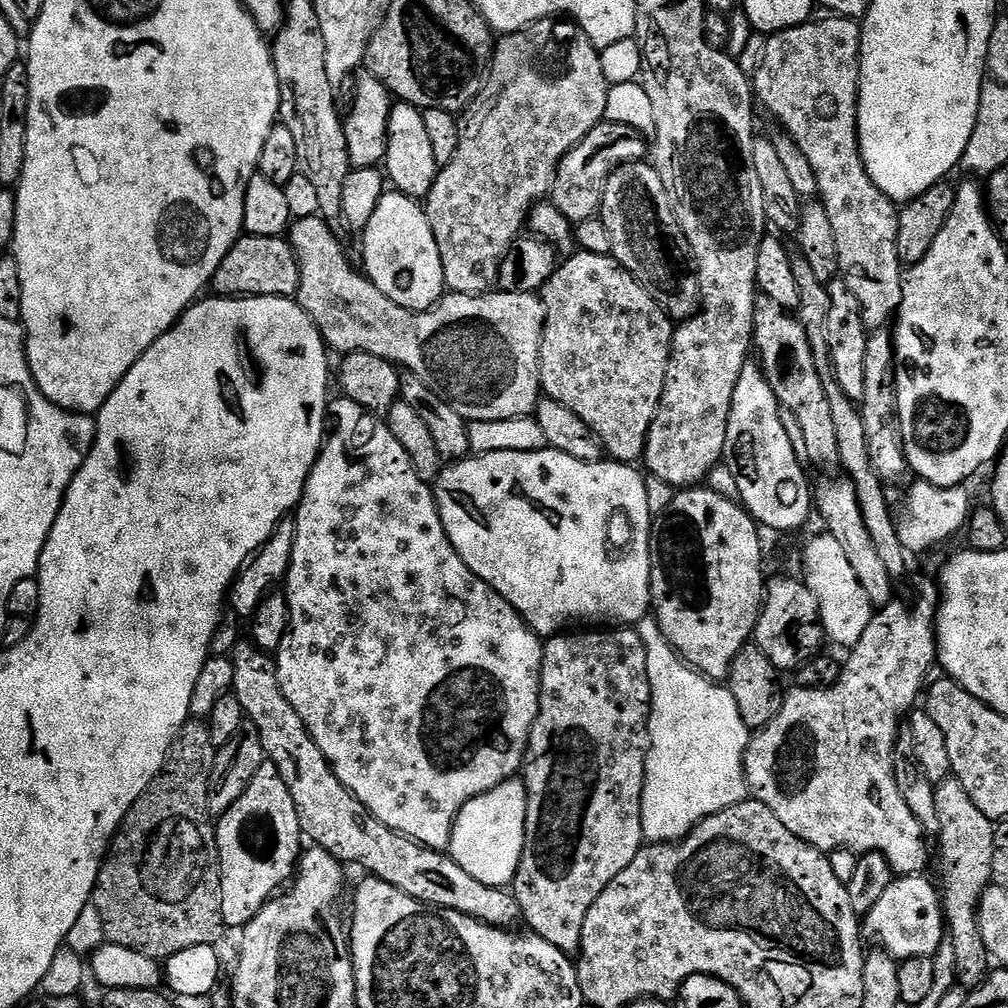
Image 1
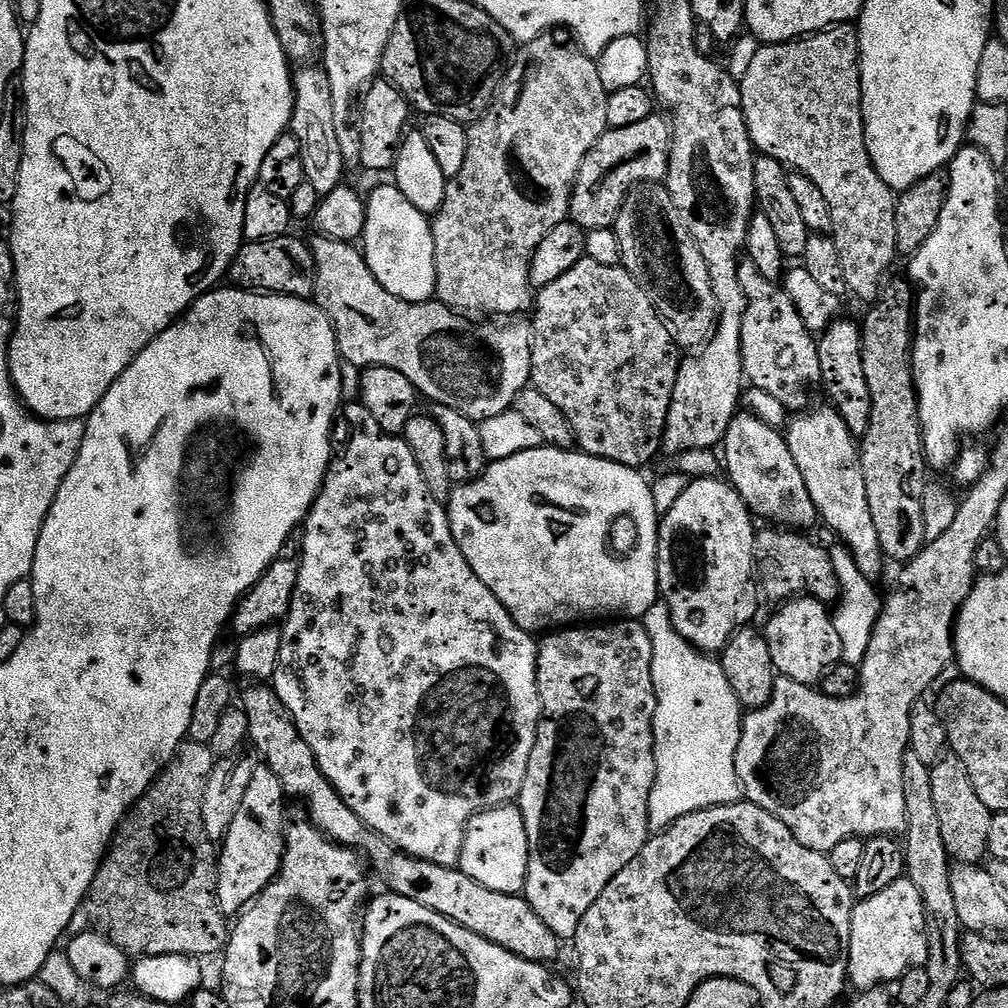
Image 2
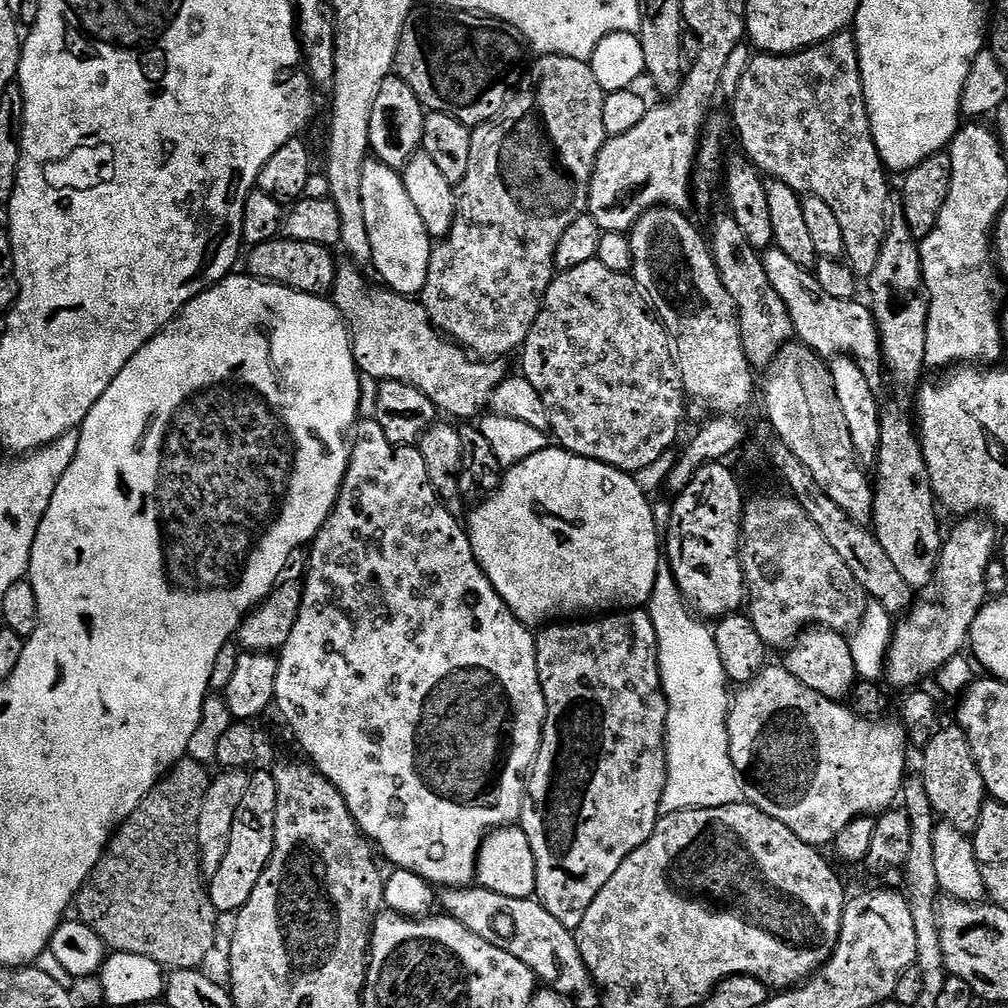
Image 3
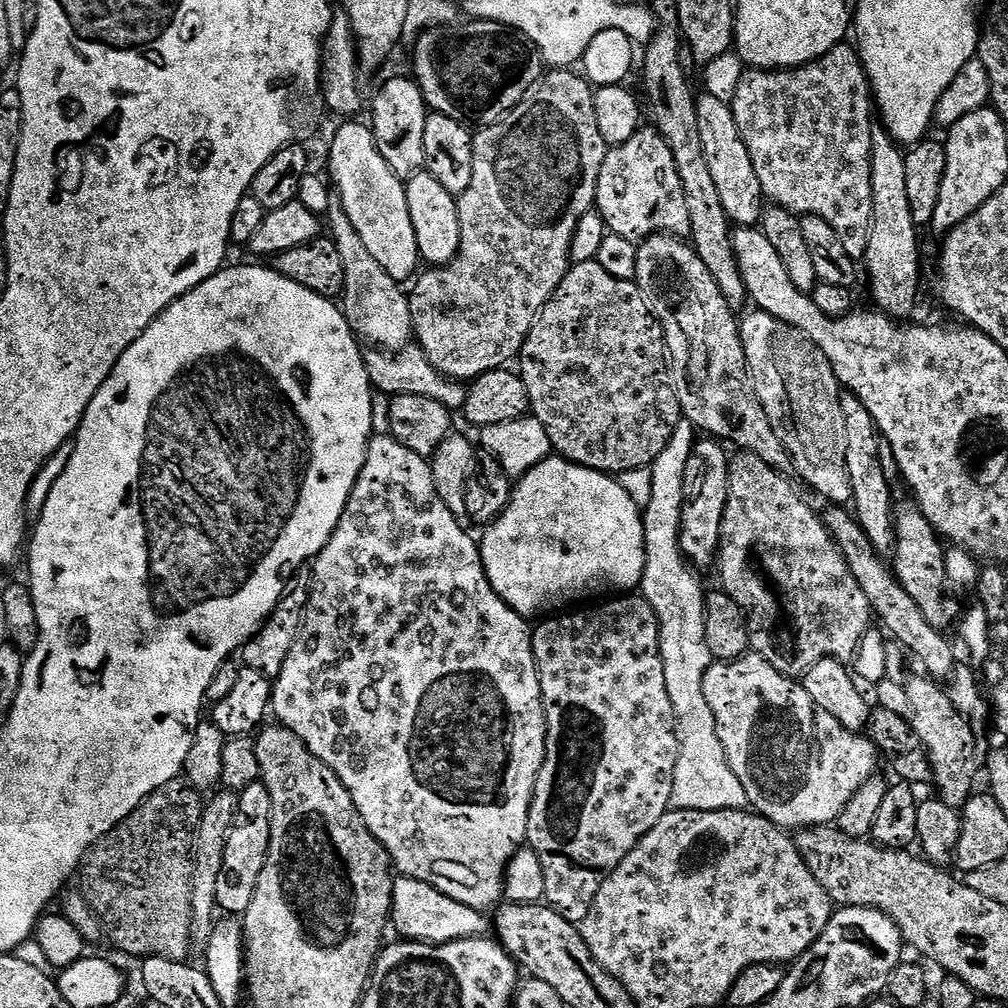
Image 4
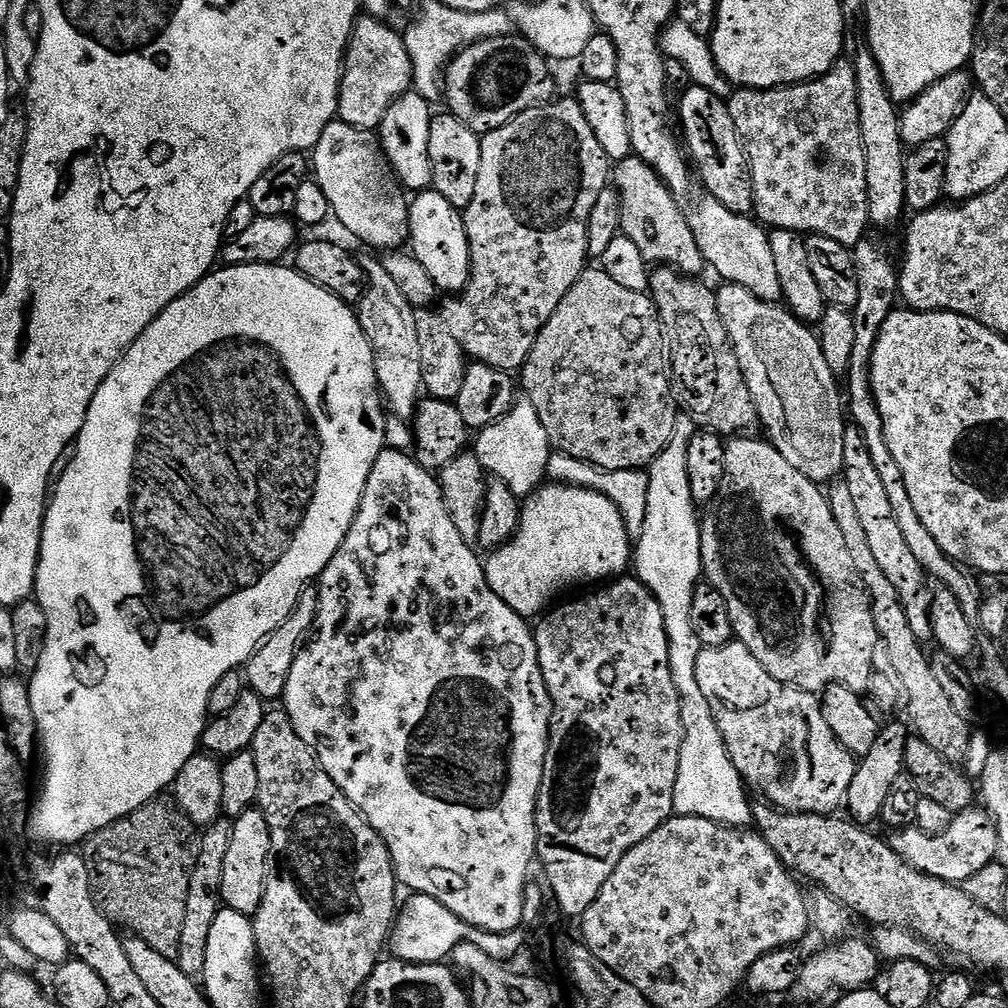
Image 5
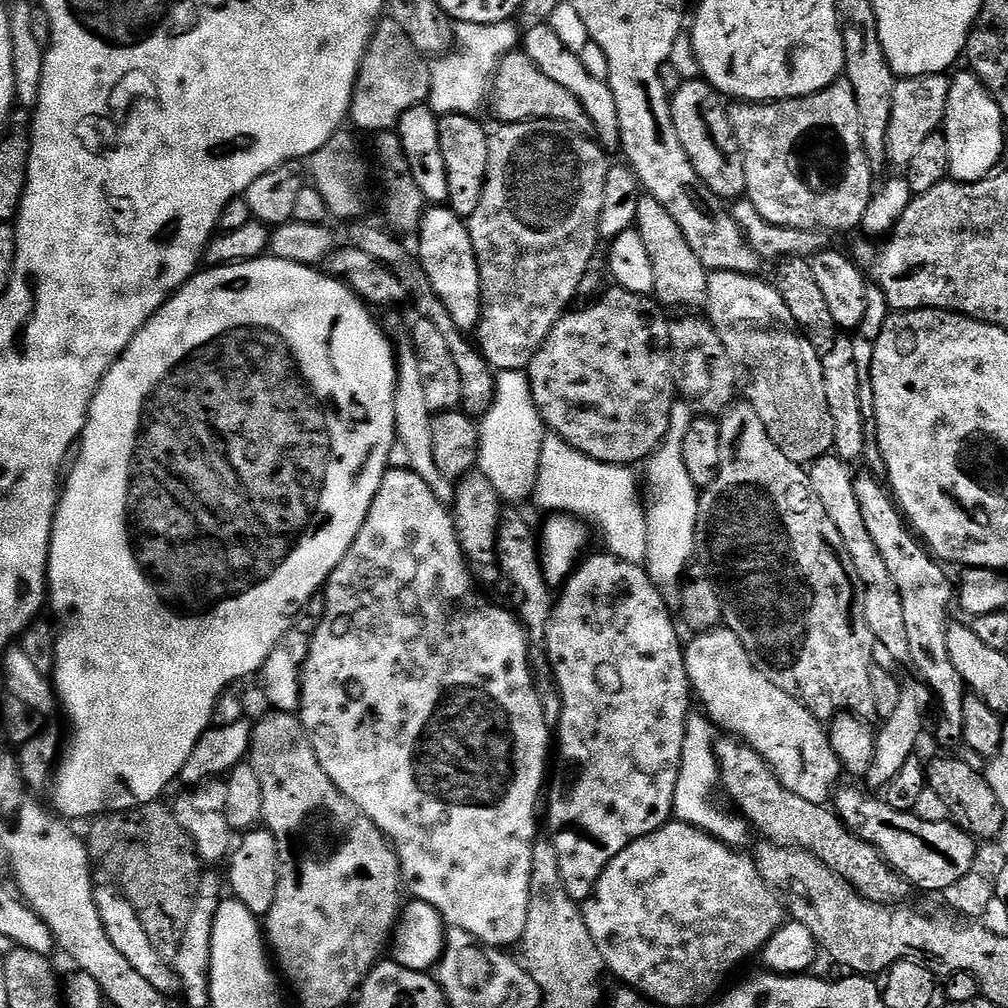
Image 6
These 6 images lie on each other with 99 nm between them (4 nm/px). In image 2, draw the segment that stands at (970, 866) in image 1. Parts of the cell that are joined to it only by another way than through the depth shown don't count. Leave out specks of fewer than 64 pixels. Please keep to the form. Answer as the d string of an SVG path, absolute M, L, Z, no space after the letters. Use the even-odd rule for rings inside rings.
M945 754L931 765L931 769L934 806L938 809L942 842L946 842L949 857L962 864L980 864L988 856L990 822L994 813L982 798L978 798L978 790L974 790L974 782L970 782L970 774L966 774L966 766L962 766L957 756Z

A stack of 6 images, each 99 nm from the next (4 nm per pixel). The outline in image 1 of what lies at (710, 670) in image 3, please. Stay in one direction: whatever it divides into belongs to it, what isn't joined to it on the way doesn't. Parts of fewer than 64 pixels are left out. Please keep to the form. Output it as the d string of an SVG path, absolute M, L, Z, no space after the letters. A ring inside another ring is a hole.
M655 615L643 616L634 626L638 638L642 638L642 646L646 646L646 674L650 678L650 690L652 691L652 713L648 719L648 733L650 742L648 743L648 757L646 758L646 774L644 775L644 789L642 790L642 802L640 803L640 817L642 818L642 830L645 841L653 844L675 844L676 841L684 839L692 833L696 825L701 824L706 818L718 814L735 804L741 804L743 800L749 799L748 784L744 781L744 755L748 749L750 730L746 722L742 722L742 714L738 714L738 702L734 702L734 694L723 683L709 680L708 677L696 671L695 668L688 667L681 660L675 648L670 646L670 642L662 634L658 626Z

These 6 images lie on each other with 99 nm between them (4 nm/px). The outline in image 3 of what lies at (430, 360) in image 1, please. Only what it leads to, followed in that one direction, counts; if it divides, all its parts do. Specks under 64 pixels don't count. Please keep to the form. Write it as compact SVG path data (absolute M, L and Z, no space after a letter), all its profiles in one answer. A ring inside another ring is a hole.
M337 267L336 284L332 287L330 299L350 333L352 356L361 373L365 377L373 376L376 382L397 380L413 384L436 404L441 413L449 412L457 416L452 417L457 421L468 422L471 416L479 417L489 407L496 387L506 378L506 371L500 365L503 363L470 358L459 344L432 327L428 311L415 299L399 296L384 286L368 288L360 273L363 271L351 267Z

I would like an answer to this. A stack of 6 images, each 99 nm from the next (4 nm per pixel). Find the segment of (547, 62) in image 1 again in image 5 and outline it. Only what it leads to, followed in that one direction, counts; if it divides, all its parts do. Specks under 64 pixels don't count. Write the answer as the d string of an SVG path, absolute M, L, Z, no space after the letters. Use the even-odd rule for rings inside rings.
M556 98L549 103L537 104L534 108L527 108L522 114L518 114L510 122L506 122L506 126L502 126L493 132L485 132L480 137L482 167L478 169L478 187L474 190L474 199L470 202L470 206L463 209L462 212L466 234L470 242L472 277L468 279L467 288L463 292L445 299L448 301L444 305L441 303L431 310L420 310L416 313L418 342L422 342L422 382L424 383L424 392L431 399L456 401L458 390L462 390L462 382L464 381L464 369L466 367L464 352L466 355L472 356L468 358L473 361L489 364L509 374L515 373L515 368L516 371L523 369L530 350L534 350L534 342L538 338L542 326L546 326L546 322L550 322L550 314L554 314L554 310L558 310L558 302L562 302L562 298L566 298L566 294L570 294L570 286L574 286L574 282L578 282L578 278L586 270L586 265L590 260L588 255L588 223L590 222L590 214L594 210L594 202L598 202L598 194L602 194L602 190L609 187L610 161L602 150L598 138L594 138L594 130L590 130L590 122L586 122L579 99L560 99Z

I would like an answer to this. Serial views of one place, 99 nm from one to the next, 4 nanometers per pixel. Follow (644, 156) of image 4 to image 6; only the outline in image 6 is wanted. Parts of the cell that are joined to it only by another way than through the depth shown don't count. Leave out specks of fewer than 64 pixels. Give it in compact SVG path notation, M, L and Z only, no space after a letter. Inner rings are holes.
M641 195L634 227L640 233L646 251L650 254L650 262L654 265L655 299L668 310L671 308L703 309L708 302L710 273L702 266L702 262L698 262L698 254L690 250L690 242L686 242L686 234L682 234L678 222L674 222L674 218L666 214L666 206L662 206L662 202L658 202L652 196Z

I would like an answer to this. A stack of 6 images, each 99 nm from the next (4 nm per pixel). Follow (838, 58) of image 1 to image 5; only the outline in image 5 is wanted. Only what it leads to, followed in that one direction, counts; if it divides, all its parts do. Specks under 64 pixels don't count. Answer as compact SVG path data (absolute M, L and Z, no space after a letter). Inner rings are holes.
M838 62L826 74L817 80L807 80L801 84L784 84L780 88L736 88L727 98L730 118L734 118L740 140L744 143L744 152L748 156L748 169L752 175L754 190L754 216L759 223L775 230L785 228L791 232L834 238L847 248L854 249L863 240L870 228L868 219L868 187L866 186L866 154L862 146L862 130L858 122L858 78L854 76L851 62Z

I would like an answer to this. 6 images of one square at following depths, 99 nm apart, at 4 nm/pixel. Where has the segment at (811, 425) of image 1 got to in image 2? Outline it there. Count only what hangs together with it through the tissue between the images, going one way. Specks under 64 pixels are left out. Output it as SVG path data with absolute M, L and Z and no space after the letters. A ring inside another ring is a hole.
M745 259L738 270L738 282L742 282L744 297L748 299L748 305L742 318L742 356L744 362L744 375L747 383L752 384L760 392L765 392L777 404L783 404L788 410L804 410L809 407L808 391L812 384L821 383L820 359L818 350L820 349L817 337L802 322L802 314L794 306L794 302L789 298L788 293L777 281L766 278L754 266L754 262Z

